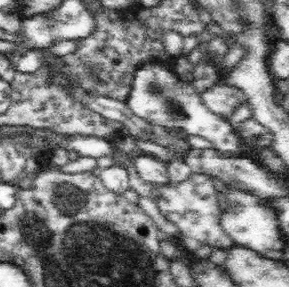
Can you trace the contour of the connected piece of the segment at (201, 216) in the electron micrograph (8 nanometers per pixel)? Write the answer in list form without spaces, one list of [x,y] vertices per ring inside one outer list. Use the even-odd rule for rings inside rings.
[[[192,173],[184,181],[169,183],[160,187],[159,194],[156,197],[157,207],[168,221],[176,224],[178,231],[184,238],[198,244],[228,250],[232,247],[234,241],[229,236],[229,232],[222,226],[224,213],[218,207],[219,202],[214,184],[212,184],[212,178],[207,174]]]

